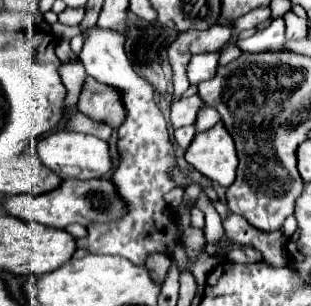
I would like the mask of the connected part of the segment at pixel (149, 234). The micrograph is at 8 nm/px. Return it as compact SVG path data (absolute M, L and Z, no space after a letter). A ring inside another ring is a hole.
M91 28L85 32L87 40L79 52L79 60L85 66L87 76L93 76L97 82L113 86L121 94L121 102L127 110L127 118L119 128L119 166L113 170L111 182L117 188L119 198L125 202L125 216L115 222L89 224L87 236L77 238L77 248L87 248L89 254L115 254L131 260L137 266L145 266L147 258L155 252L171 256L177 262L179 272L191 272L197 284L205 284L207 276L223 260L207 252L203 246L197 258L189 258L187 246L183 240L183 228L177 214L165 202L165 192L173 190L173 182L167 178L169 168L175 164L173 144L167 134L167 122L155 104L153 86L133 72L133 66L125 54L123 38L111 30ZM157 228L157 234L153 232Z

